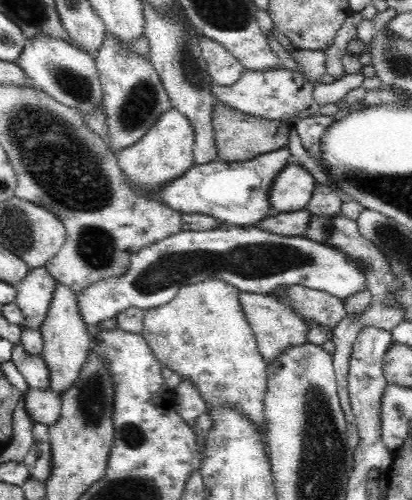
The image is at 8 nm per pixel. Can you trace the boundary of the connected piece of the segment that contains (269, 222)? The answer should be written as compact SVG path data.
M307 209L291 213L271 213L255 225L241 226L241 228L257 228L267 233L279 234L281 237L299 237L303 236L305 225L309 221L309 213Z

